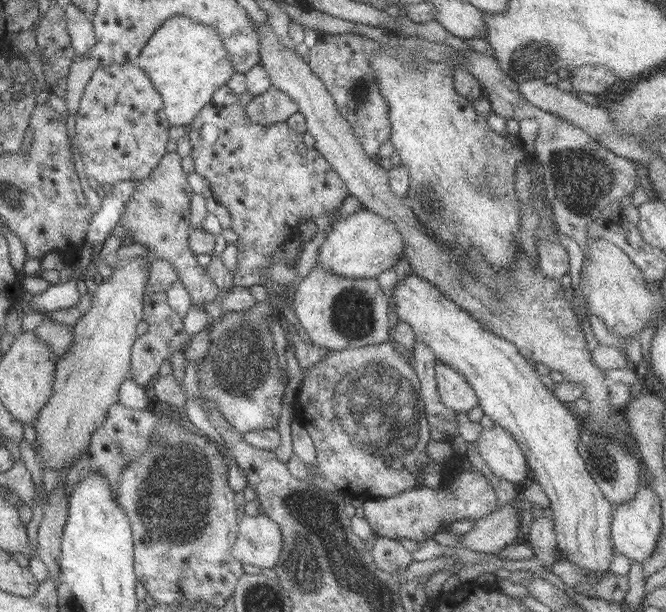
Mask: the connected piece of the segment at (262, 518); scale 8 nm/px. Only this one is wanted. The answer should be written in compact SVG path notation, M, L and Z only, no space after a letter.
M261 513L238 518L238 538L231 553L244 565L274 568L279 562L282 546L280 526Z

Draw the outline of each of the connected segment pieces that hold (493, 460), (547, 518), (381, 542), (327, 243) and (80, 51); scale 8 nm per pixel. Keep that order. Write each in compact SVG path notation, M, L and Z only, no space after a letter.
M495 424L493 427L483 429L481 437L476 440L478 451L482 458L488 464L491 472L498 476L500 479L507 480L514 485L525 485L528 483L532 476L532 471L529 468L526 456L520 449L518 443L511 437L511 434L507 432L505 428L502 428L499 424Z
M547 509L544 516L533 521L528 542L530 542L533 554L540 564L547 567L560 560L552 512Z
M373 536L371 550L375 563L386 572L396 574L413 561L412 553L406 551L398 539Z
M362 208L358 212L335 221L333 229L318 250L317 264L334 274L350 278L375 278L384 270L400 263L405 254L405 240L395 222L373 210Z
M72 3L65 8L65 16L72 47L77 55L76 60L78 60L88 55L97 44L92 16L86 12L80 12Z

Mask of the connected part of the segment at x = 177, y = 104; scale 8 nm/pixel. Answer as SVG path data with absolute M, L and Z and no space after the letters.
M176 16L164 22L152 34L136 61L161 94L164 112L170 126L190 125L200 110L210 104L215 90L227 84L235 73L222 38L208 26L186 16Z

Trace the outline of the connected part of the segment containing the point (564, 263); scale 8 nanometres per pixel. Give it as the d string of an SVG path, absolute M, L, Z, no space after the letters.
M540 239L537 242L538 268L551 279L560 279L569 272L569 255L560 243Z

